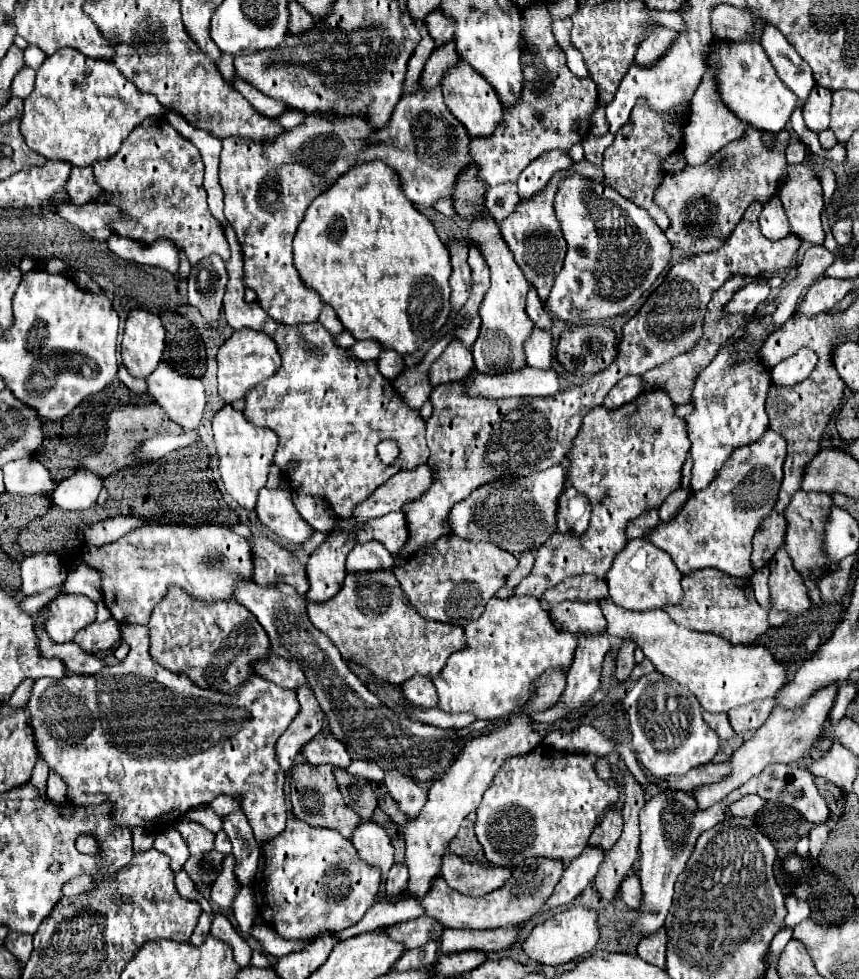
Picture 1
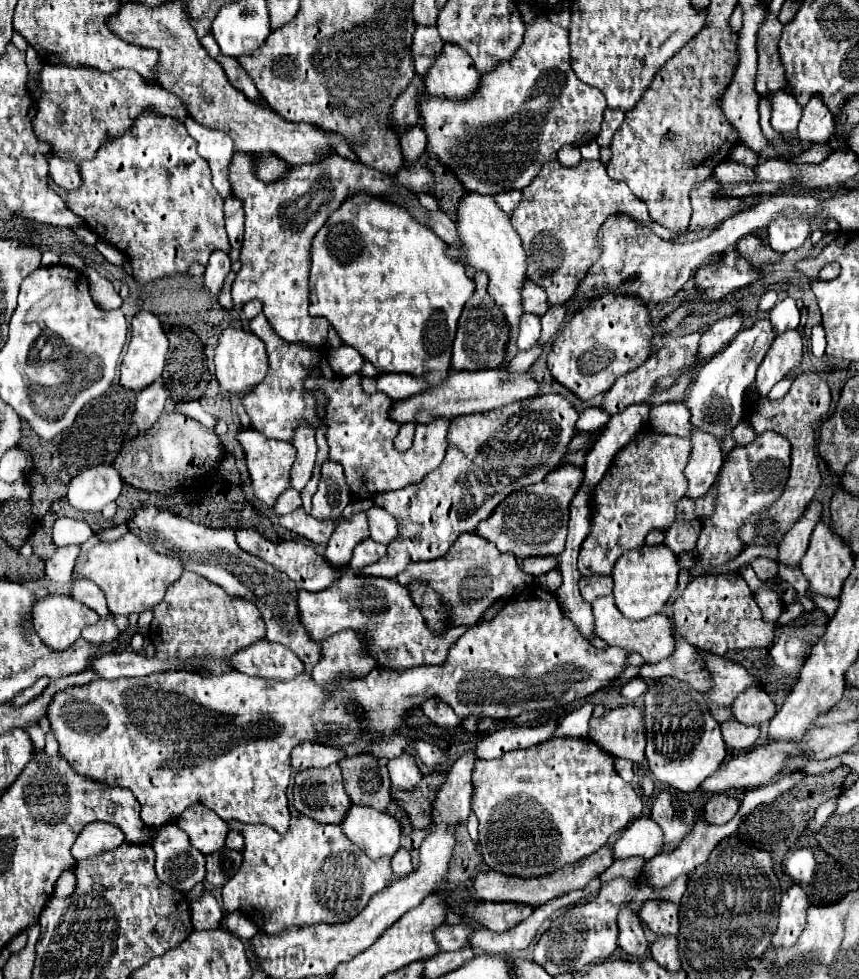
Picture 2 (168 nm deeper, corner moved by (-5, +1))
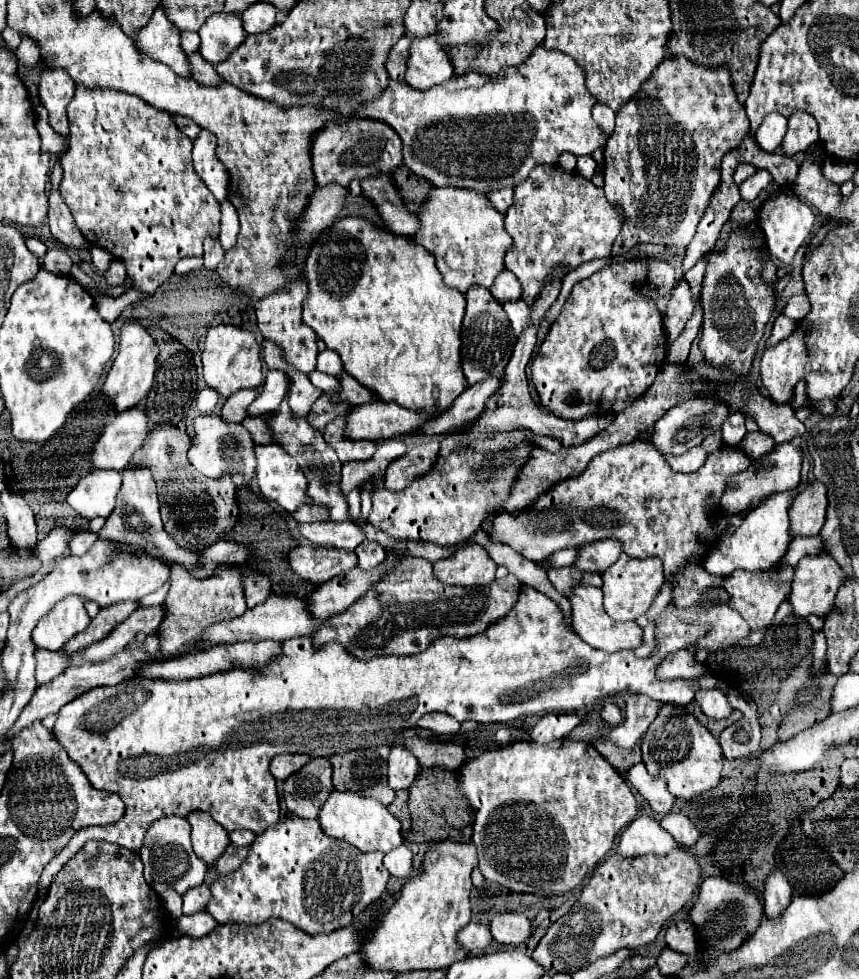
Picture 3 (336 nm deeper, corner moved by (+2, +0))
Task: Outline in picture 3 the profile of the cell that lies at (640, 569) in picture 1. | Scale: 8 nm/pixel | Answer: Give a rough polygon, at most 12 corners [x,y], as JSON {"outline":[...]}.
{"outline":[[622,554],[604,574],[616,622],[648,612],[664,582],[658,558]]}

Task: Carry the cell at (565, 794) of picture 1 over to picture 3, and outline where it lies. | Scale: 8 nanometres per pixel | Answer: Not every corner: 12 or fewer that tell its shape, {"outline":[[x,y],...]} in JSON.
{"outline":[[590,742],[462,764],[480,872],[576,888],[636,818]]}

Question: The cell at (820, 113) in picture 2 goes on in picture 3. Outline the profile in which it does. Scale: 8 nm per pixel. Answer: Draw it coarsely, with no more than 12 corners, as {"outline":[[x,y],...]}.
{"outline":[[808,112],[788,118],[782,148],[788,156],[818,142],[818,122]]}

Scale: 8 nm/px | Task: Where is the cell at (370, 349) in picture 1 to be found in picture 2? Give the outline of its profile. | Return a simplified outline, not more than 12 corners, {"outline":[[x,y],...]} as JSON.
{"outline":[[349,345],[329,351],[327,363],[337,377],[361,369],[363,357]]}

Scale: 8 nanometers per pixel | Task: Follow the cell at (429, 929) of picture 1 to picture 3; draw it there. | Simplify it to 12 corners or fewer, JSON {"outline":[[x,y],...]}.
{"outline":[[470,922],[456,934],[468,952],[490,946],[488,926]]}

